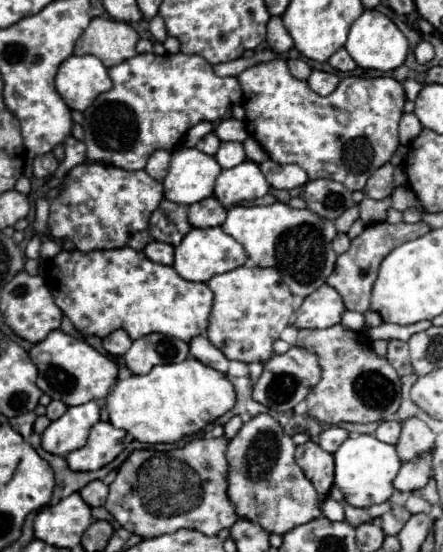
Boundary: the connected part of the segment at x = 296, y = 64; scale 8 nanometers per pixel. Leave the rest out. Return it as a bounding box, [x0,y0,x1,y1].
[288,59,312,79]

